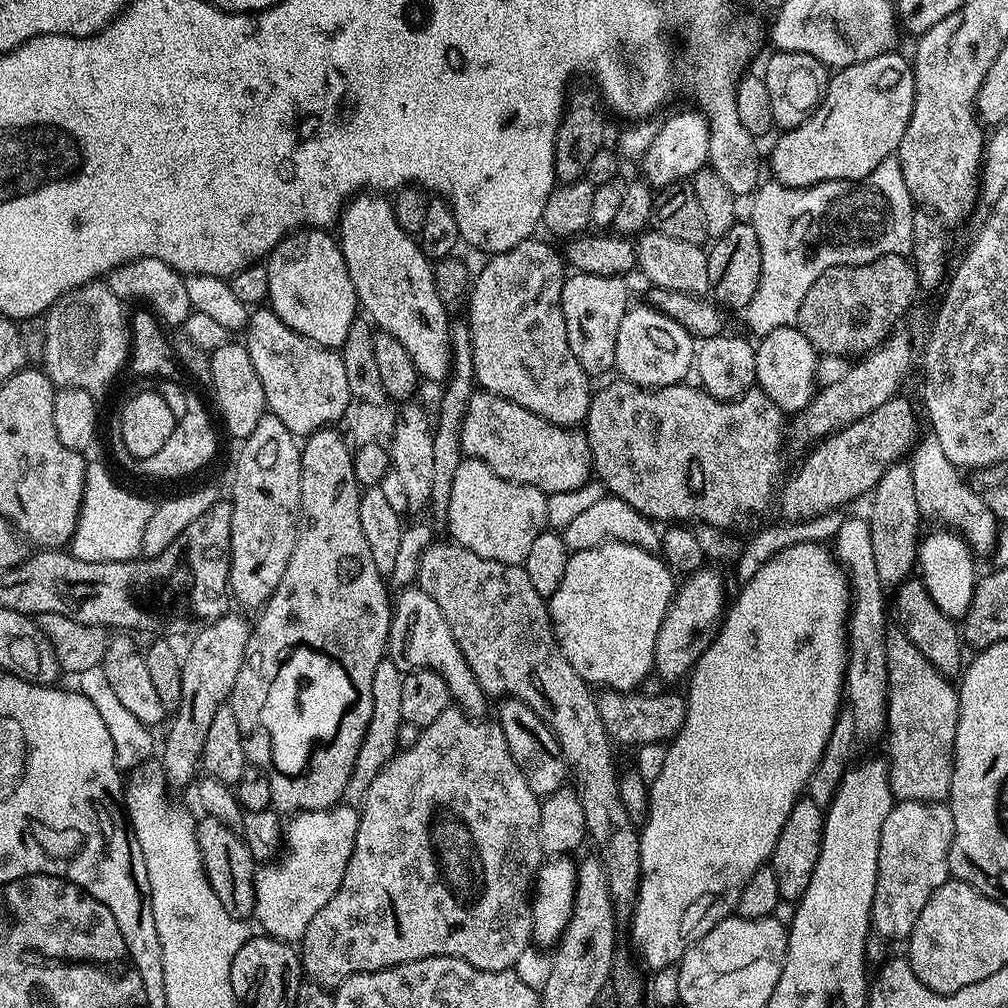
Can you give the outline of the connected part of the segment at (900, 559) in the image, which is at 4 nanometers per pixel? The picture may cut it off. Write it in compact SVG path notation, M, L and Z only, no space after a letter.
M908 462L892 464L878 478L870 493L872 505L866 511L870 526L870 546L874 546L874 567L881 585L895 586L913 575L918 564L918 543L922 538L922 517L914 498L914 474Z

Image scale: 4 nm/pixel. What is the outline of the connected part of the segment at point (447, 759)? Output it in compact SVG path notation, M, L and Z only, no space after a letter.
M449 706L428 728L423 729L414 742L414 746L397 751L392 761L374 778L370 790L366 790L364 804L358 809L360 821L358 834L354 838L354 850L342 878L342 886L314 914L310 926L306 926L304 939L299 941L300 967L303 975L311 983L320 984L323 988L335 990L342 981L359 972L376 972L379 968L393 968L395 964L414 962L422 958L449 956L462 958L478 970L507 972L515 969L522 950L533 943L532 938L532 901L530 899L536 883L536 871L546 859L545 852L539 844L539 814L541 801L526 786L518 762L506 746L506 734L502 734L499 723L488 721L488 718L473 718L459 706Z

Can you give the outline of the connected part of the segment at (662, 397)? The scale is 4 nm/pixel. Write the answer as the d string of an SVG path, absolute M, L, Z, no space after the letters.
M619 378L613 379L613 384L608 384L604 389L597 391L593 395L588 407L588 419L586 421L586 435L588 437L588 449L592 452L592 466L595 479L604 485L611 495L622 498L638 514L647 516L653 522L668 520L664 522L695 522L709 523L710 526L721 530L728 530L728 527L735 522L739 516L744 516L747 512L760 512L772 500L772 487L776 484L776 479L780 476L780 447L786 440L786 414L758 386L752 387L748 392L744 392L737 400L715 400L715 398L703 388L693 386L688 382L679 384L667 384L661 388L643 388L637 384L632 384L629 380Z

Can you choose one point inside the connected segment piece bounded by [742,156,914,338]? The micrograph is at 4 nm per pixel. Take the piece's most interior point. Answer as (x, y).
(802, 232)

